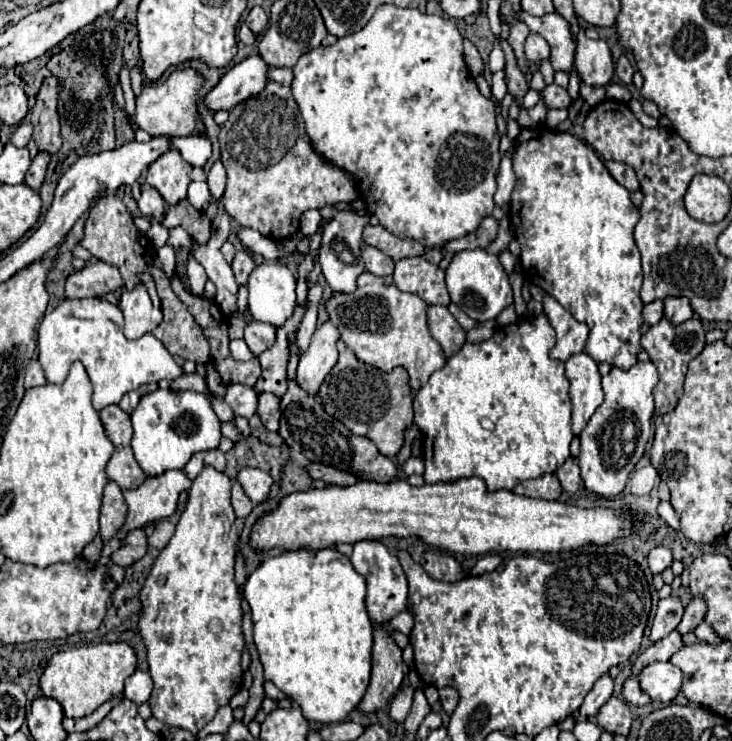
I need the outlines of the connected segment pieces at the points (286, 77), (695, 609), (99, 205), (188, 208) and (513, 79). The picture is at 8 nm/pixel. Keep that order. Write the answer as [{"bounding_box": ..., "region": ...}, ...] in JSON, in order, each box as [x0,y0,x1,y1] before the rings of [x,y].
[{"bounding_box":[268,68,292,84],"region":[[[270,68],[268,70],[270,78],[280,82],[280,84],[290,84],[292,82],[292,70],[290,68]]]},{"bounding_box":[678,598,704,634],"region":[[[692,598],[692,602],[686,606],[684,610],[684,616],[682,616],[682,622],[678,624],[678,632],[680,634],[686,634],[686,632],[692,632],[704,618],[704,602],[700,602],[700,598]]]},{"bounding_box":[80,196,154,290],"region":[[[102,196],[94,204],[94,208],[88,214],[86,226],[84,226],[84,240],[80,242],[84,248],[92,252],[98,260],[112,264],[120,270],[124,288],[132,290],[136,284],[140,284],[138,274],[148,270],[154,270],[154,251],[148,239],[143,235],[132,220],[132,214],[126,210],[124,202],[116,196]]]},{"bounding_box":[164,200,210,244],"region":[[[188,200],[170,206],[164,216],[164,226],[182,226],[198,244],[206,244],[210,238],[210,220],[204,212],[196,210]]]},{"bounding_box":[500,38,528,102],"region":[[[500,38],[500,46],[502,46],[502,52],[504,52],[504,58],[506,58],[506,76],[508,76],[508,92],[512,96],[518,96],[518,100],[522,102],[524,94],[528,92],[528,84],[526,84],[526,78],[518,66],[518,60],[516,60],[516,54],[512,50],[512,46],[508,44],[508,40]]]}]

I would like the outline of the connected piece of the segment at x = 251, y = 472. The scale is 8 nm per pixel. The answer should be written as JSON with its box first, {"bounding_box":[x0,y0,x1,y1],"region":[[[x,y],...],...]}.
{"bounding_box":[238,468,272,504],"region":[[[244,468],[238,472],[238,482],[242,484],[244,492],[248,494],[248,498],[254,504],[260,504],[262,500],[266,500],[268,490],[272,486],[272,476],[260,468]]]}

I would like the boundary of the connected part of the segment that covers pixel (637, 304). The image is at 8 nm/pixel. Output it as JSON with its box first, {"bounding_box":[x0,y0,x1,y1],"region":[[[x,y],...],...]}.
{"bounding_box":[510,126,644,368],"region":[[[544,126],[520,128],[520,134],[516,136],[514,172],[518,176],[518,184],[512,192],[510,222],[514,236],[522,246],[520,260],[524,276],[552,294],[578,322],[586,322],[590,326],[586,352],[596,362],[608,362],[620,368],[636,364],[636,354],[642,350],[640,326],[644,304],[640,300],[642,264],[634,242],[634,226],[640,214],[630,202],[630,192],[610,176],[596,150],[584,140],[568,132],[552,134],[552,130]]]}

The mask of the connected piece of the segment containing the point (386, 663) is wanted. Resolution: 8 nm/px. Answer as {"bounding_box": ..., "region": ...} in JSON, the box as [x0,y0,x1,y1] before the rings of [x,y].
{"bounding_box":[358,624,402,712],"region":[[[374,624],[372,680],[358,708],[362,712],[380,710],[402,688],[402,680],[402,650],[394,642],[386,624]]]}

